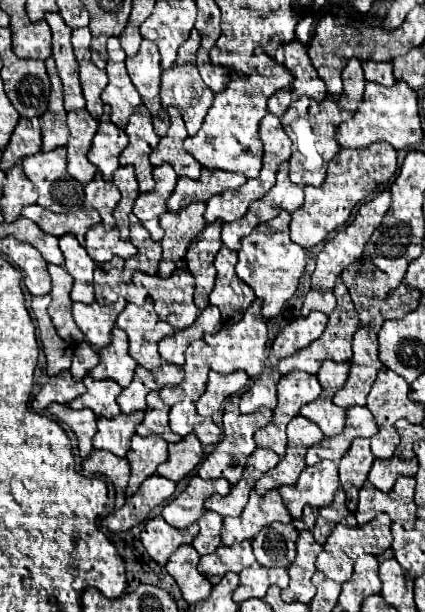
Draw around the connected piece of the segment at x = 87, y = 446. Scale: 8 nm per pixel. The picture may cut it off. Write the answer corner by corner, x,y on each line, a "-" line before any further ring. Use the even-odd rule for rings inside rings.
52,403
48,407
48,411
58,417
60,421
64,421
76,435
78,435
78,451
80,451
80,457
88,457
92,453
92,437
96,433
96,415
88,409
72,409
68,405
60,405
60,403

